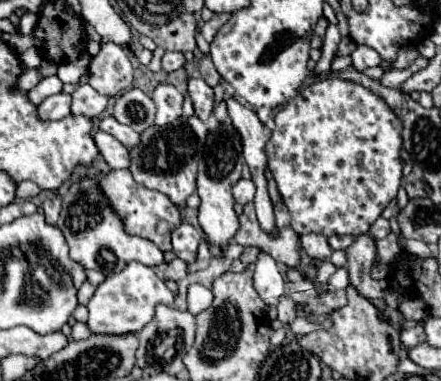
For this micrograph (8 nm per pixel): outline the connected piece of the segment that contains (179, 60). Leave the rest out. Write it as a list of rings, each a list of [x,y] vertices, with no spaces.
[[[168,51],[164,57],[162,57],[162,67],[164,67],[164,71],[176,71],[176,69],[180,69],[182,65],[184,65],[184,53],[180,53],[180,51]]]

